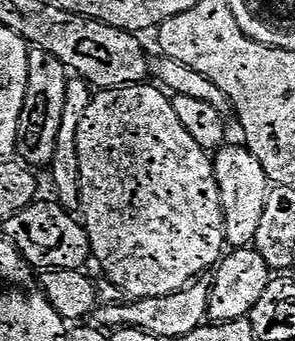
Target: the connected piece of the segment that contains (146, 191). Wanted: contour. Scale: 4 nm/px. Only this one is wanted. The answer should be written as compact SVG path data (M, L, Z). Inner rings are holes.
M138 85L136 87L119 87L116 91L98 90L92 96L87 113L83 116L83 121L79 124L78 145L79 161L81 162L81 210L80 218L85 225L85 232L89 235L88 250L97 258L99 266L105 270L105 275L121 291L126 291L126 296L134 300L158 299L166 293L181 290L190 281L196 280L205 270L216 268L227 251L225 241L225 222L223 221L223 205L219 197L219 185L215 181L213 172L213 160L210 152L204 151L183 129L179 122L179 117L175 114L172 98L160 86Z

